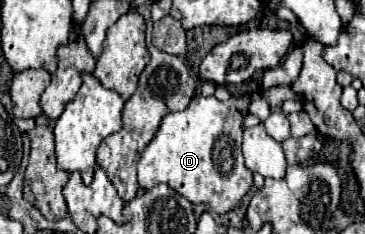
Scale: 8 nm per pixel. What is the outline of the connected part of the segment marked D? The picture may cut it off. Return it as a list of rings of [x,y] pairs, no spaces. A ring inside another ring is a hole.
[[[195,95],[185,111],[169,113],[161,121],[153,141],[143,151],[137,171],[141,189],[167,183],[191,203],[207,203],[219,215],[231,211],[253,185],[253,173],[243,165],[241,135],[251,97],[217,101],[213,95]],[[221,139],[221,147],[215,147]]]

